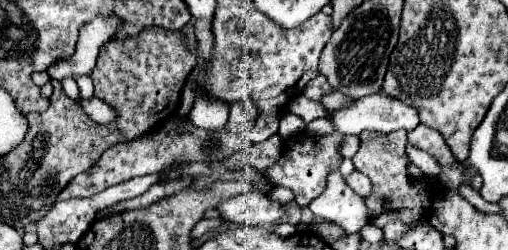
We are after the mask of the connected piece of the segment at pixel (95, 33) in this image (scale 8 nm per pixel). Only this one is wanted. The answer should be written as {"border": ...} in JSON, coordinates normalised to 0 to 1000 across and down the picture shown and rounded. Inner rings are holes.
{"border":[[[193,64],[177,88],[169,88],[157,112],[157,152],[150,176],[150,208],[142,216],[142,232],[130,232],[126,248],[110,248],[94,296],[110,320],[146,304],[146,296],[177,296],[185,256],[189,256],[189,224],[201,176],[209,176],[224,128],[236,112],[236,80],[228,64]]]}

